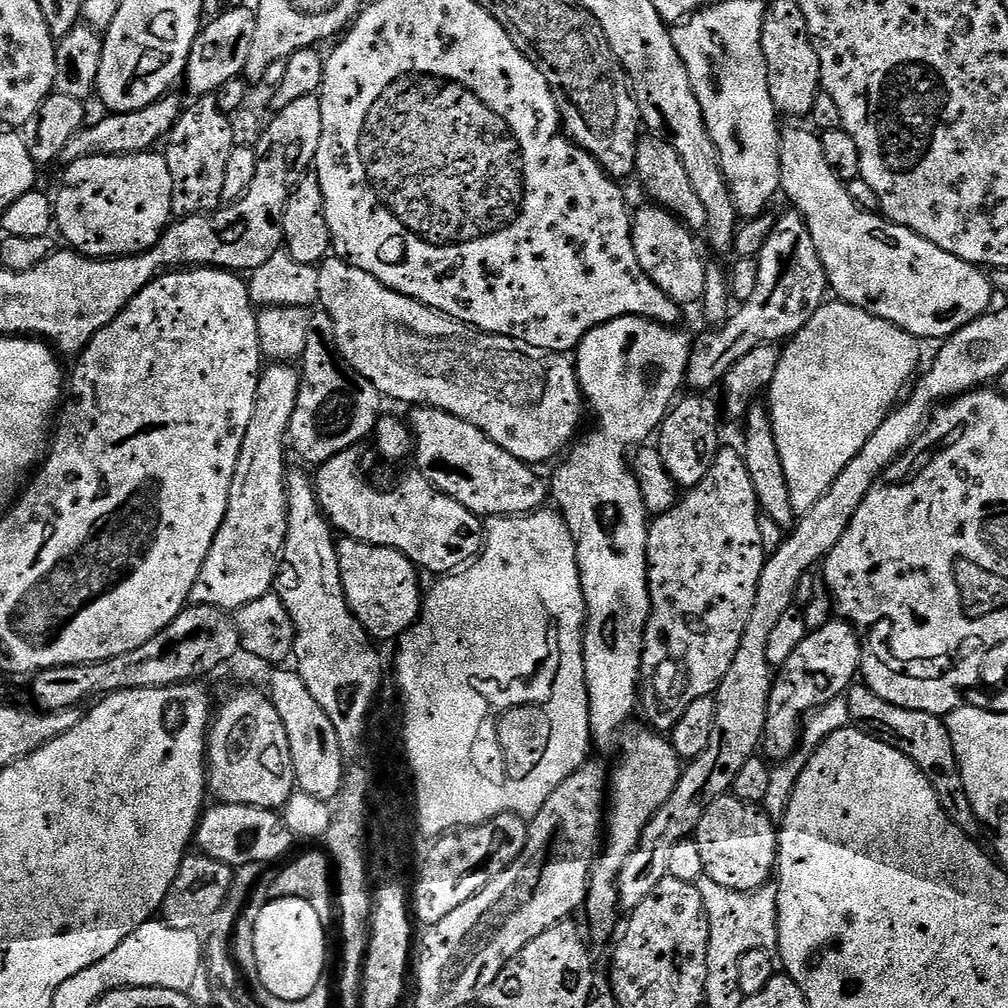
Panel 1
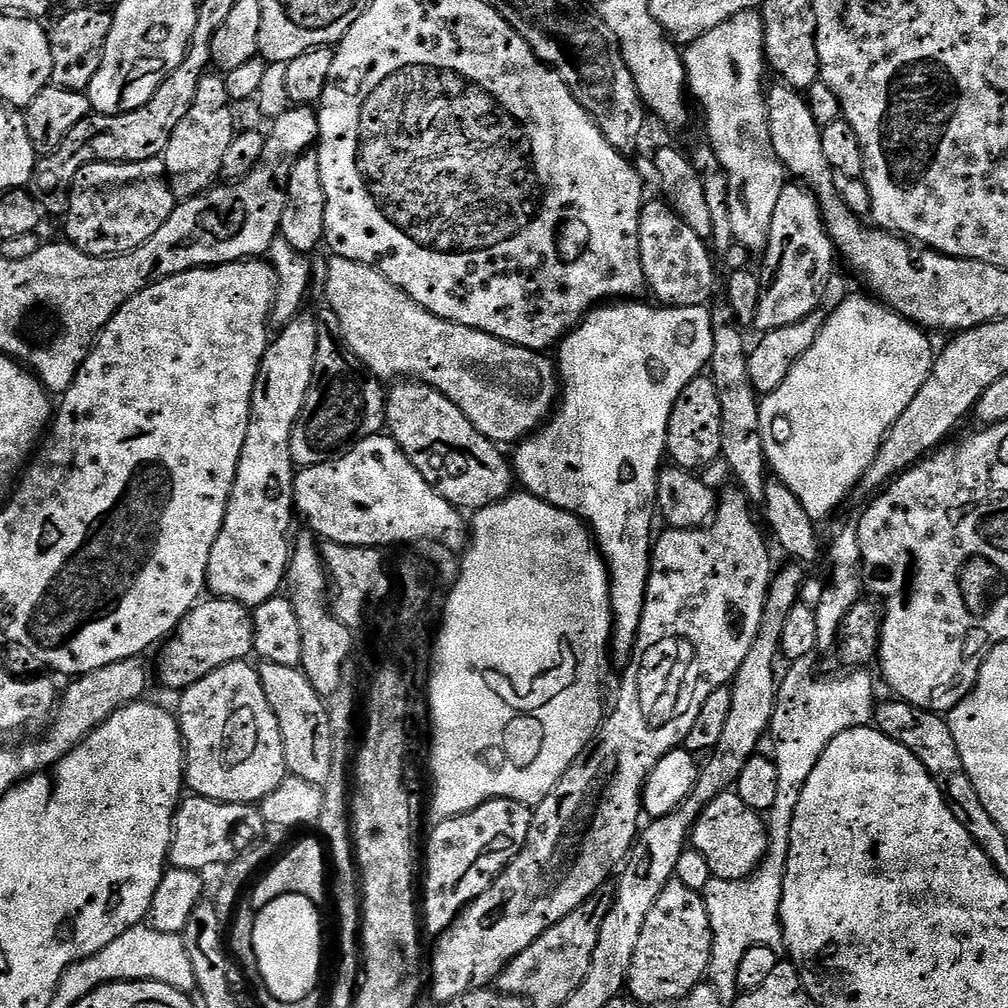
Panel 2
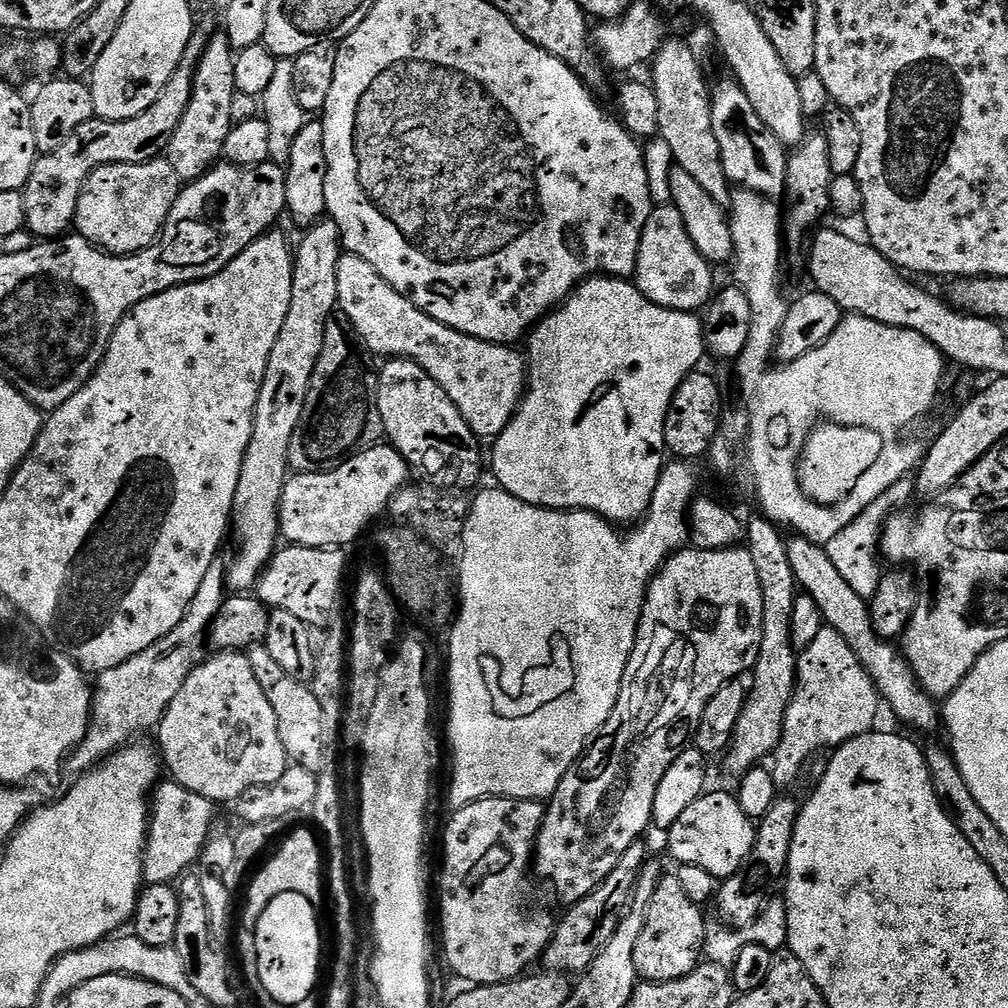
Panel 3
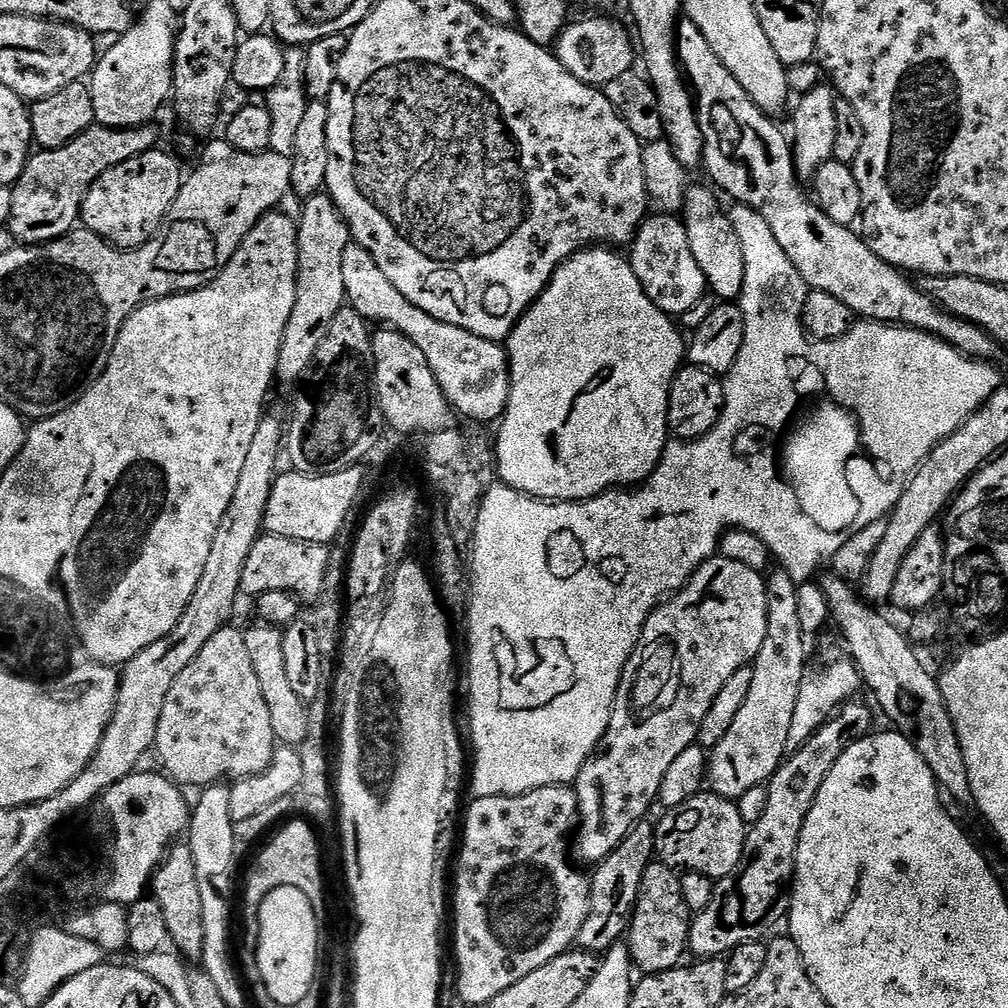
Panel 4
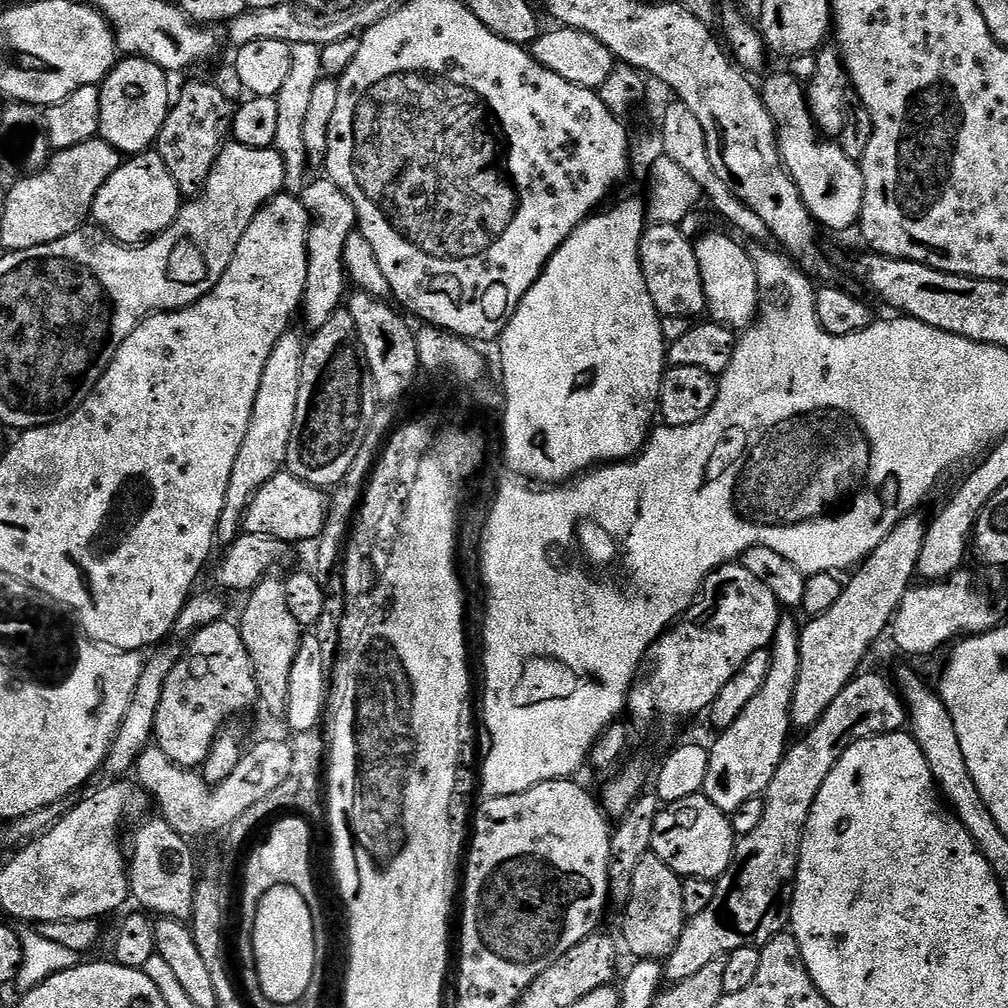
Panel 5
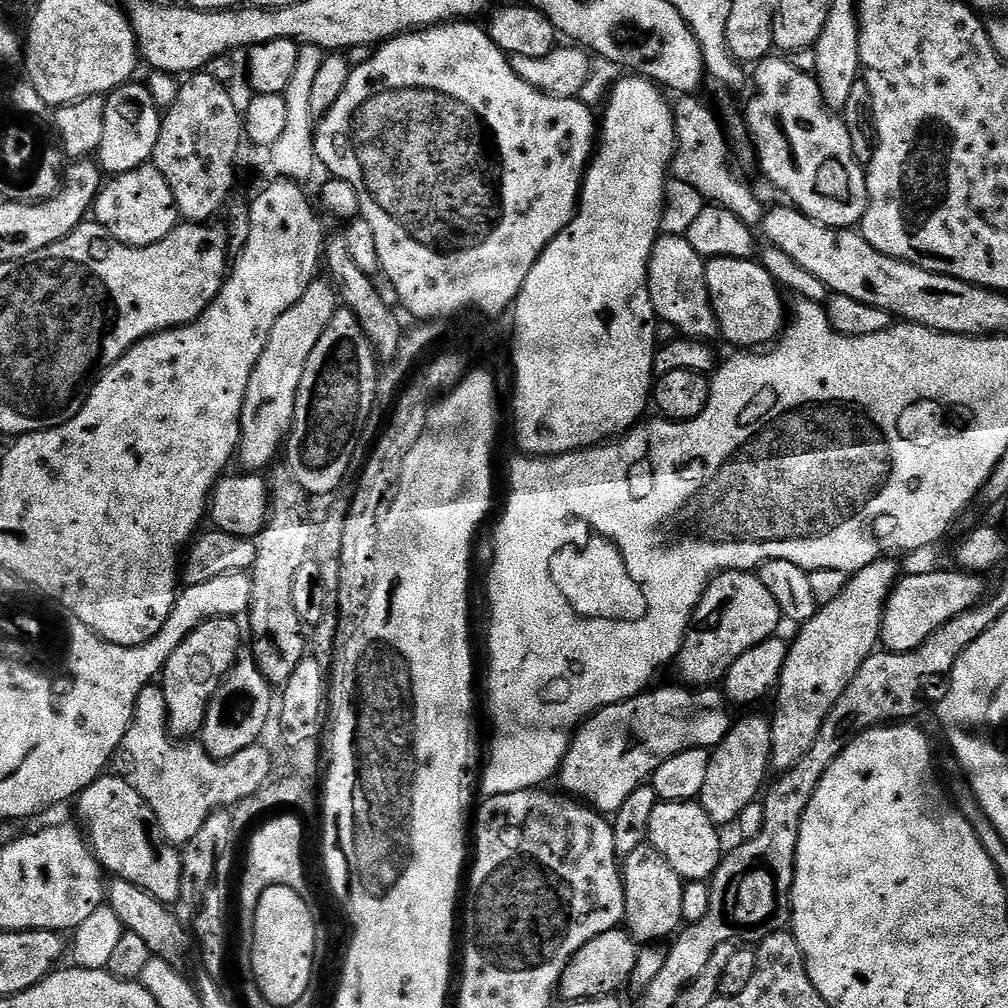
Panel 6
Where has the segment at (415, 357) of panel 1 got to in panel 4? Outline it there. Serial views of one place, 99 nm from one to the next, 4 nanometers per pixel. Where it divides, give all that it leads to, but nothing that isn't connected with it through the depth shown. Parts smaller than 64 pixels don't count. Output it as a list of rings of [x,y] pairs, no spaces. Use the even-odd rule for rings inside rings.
[[[350,242],[346,246],[346,254],[342,254],[342,282],[346,282],[344,291],[347,303],[358,314],[362,314],[365,320],[376,326],[393,328],[395,332],[401,332],[426,354],[426,362],[430,362],[430,370],[434,370],[434,378],[438,378],[438,386],[442,386],[442,394],[448,399],[449,404],[457,413],[469,416],[472,420],[493,420],[499,421],[508,409],[508,395],[512,389],[512,376],[508,373],[508,354],[503,343],[486,338],[478,338],[478,334],[470,334],[470,330],[462,330],[450,322],[442,322],[426,310],[414,306],[406,294],[401,294],[398,286],[382,274],[378,262],[363,248],[362,245]]]

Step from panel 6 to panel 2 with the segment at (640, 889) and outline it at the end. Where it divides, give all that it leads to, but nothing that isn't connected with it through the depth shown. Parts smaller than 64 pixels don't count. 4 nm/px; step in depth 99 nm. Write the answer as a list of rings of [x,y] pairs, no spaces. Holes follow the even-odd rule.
[[[673,879],[658,894],[630,962],[626,992],[637,1005],[660,1004],[681,1000],[690,990],[705,983],[712,957],[712,927],[701,893],[690,890],[681,880]]]

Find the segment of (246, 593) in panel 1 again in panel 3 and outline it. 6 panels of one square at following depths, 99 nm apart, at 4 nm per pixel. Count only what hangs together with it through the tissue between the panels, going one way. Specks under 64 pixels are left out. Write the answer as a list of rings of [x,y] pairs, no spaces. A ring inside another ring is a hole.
[[[325,218],[307,229],[301,244],[294,250],[290,310],[286,314],[286,322],[282,322],[282,334],[278,334],[274,342],[274,350],[270,350],[270,362],[266,362],[266,374],[260,383],[254,426],[250,434],[250,446],[242,462],[242,474],[238,478],[238,490],[232,507],[230,528],[234,536],[236,532],[236,553],[233,554],[232,561],[229,559],[226,564],[226,584],[236,594],[244,594],[255,589],[264,568],[272,561],[272,553],[277,551],[276,540],[281,539],[280,499],[284,481],[290,475],[288,466],[290,438],[302,418],[302,410],[306,406],[306,394],[310,390],[310,378],[314,374],[318,354],[322,354],[324,323],[326,318],[330,318],[330,314],[338,308],[338,262],[341,255],[340,231],[331,218]]]

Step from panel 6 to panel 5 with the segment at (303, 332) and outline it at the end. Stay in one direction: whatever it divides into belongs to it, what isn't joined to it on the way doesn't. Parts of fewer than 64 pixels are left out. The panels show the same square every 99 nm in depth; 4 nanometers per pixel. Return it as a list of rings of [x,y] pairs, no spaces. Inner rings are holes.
[[[289,330],[276,343],[270,354],[266,370],[262,374],[262,382],[258,386],[258,398],[254,402],[254,414],[250,416],[250,430],[246,430],[246,439],[242,441],[242,447],[238,450],[238,458],[234,461],[234,471],[230,473],[230,490],[226,490],[226,502],[222,506],[222,514],[218,518],[218,526],[216,527],[217,545],[231,546],[236,543],[236,537],[242,532],[246,510],[258,494],[258,490],[262,490],[262,486],[266,486],[266,482],[270,482],[270,478],[285,471],[288,451],[290,450],[290,438],[294,434],[294,422],[298,414],[298,394],[300,393],[305,347],[305,337],[300,337],[295,330]]]

